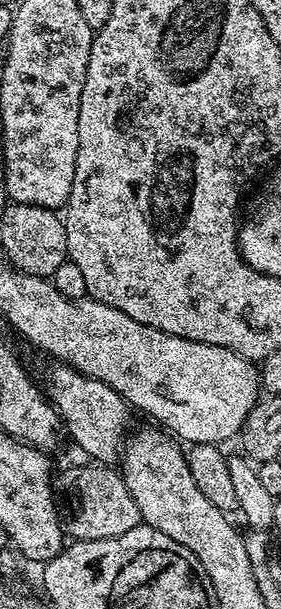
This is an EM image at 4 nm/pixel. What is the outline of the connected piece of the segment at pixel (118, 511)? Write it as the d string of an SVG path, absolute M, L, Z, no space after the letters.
M91 462L81 468L63 469L55 477L54 492L62 509L62 528L72 540L118 538L142 523L138 502L130 498L124 477L115 467Z

